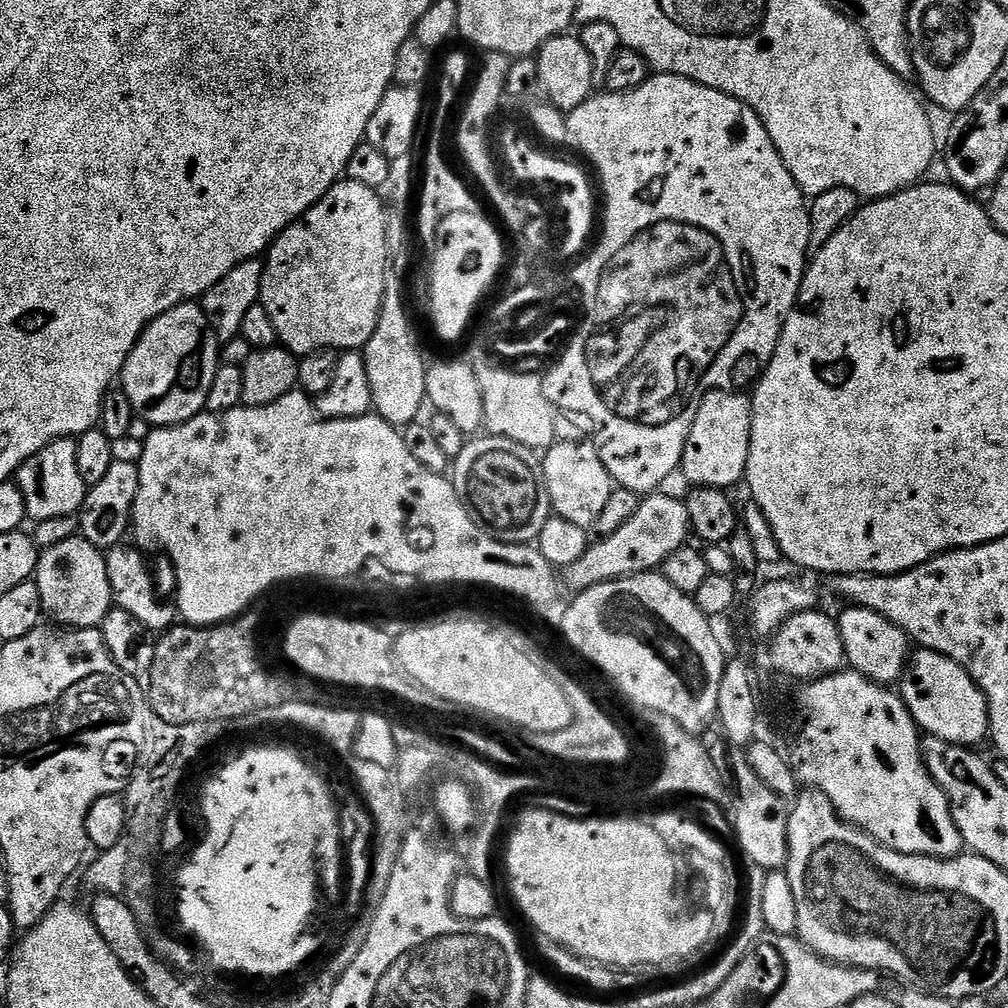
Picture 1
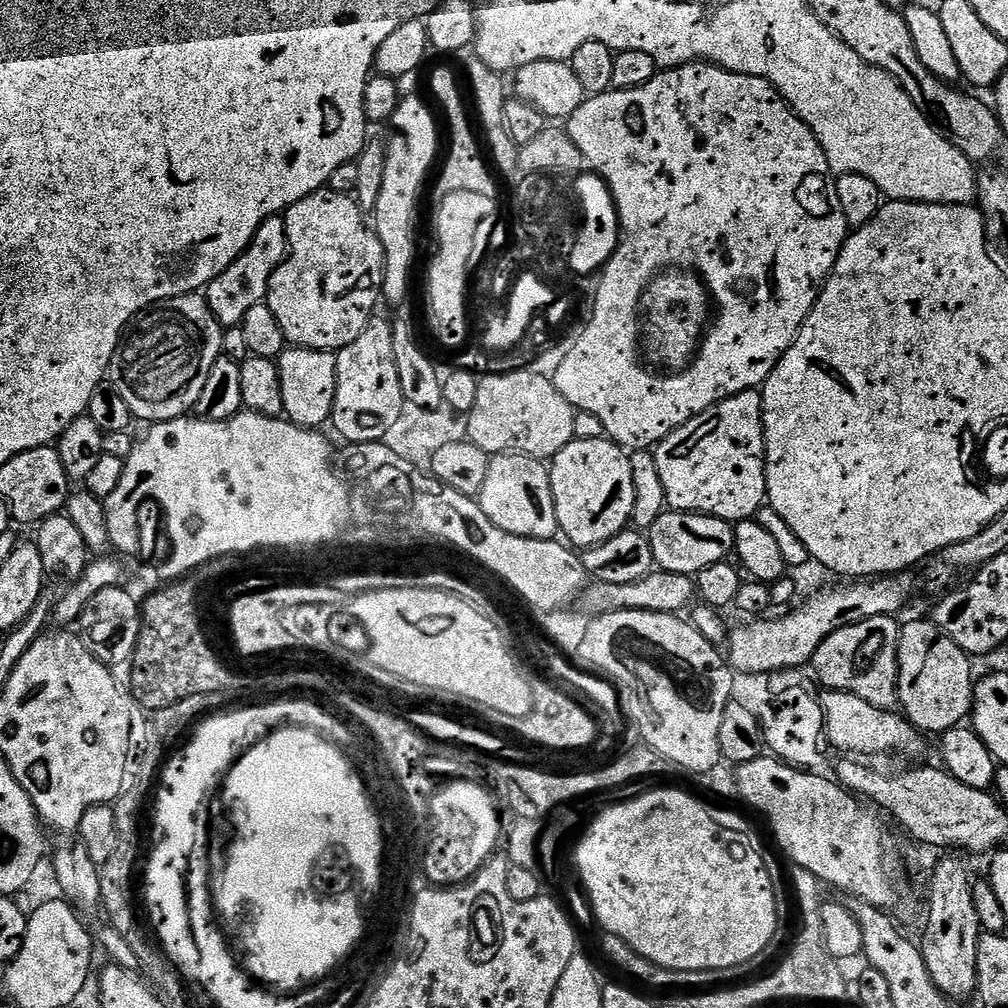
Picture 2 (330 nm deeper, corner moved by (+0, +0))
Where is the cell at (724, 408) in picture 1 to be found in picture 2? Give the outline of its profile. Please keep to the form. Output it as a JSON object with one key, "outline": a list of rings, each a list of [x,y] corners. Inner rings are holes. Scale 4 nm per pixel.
{"outline":[[[759,391],[739,392],[698,414],[690,422],[686,422],[678,430],[660,441],[654,449],[654,455],[658,462],[658,474],[662,477],[662,490],[666,490],[668,499],[667,507],[677,512],[699,512],[701,516],[716,516],[719,520],[739,522],[751,520],[761,508],[765,507],[768,491],[766,490],[766,470],[764,469],[764,398]]]}

